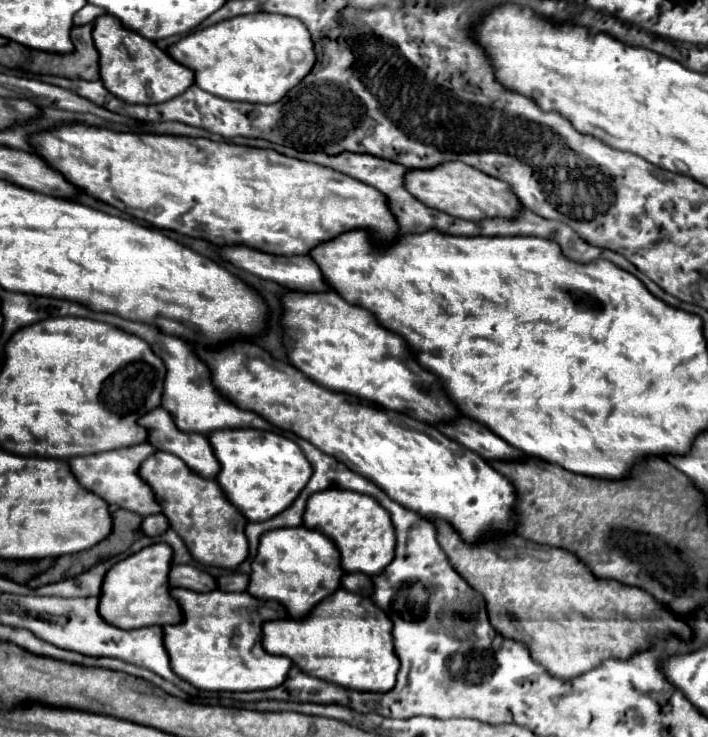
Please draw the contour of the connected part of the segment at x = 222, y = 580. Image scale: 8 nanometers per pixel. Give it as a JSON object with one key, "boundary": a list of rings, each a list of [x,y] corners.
{"boundary":[[[224,574],[218,580],[218,590],[224,592],[244,592],[248,586],[248,576],[246,574]]]}

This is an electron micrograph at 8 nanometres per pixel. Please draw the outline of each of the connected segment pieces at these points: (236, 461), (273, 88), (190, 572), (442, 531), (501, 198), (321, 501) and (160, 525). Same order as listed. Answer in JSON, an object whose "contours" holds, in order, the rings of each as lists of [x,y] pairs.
{"contours":[[[[226,428],[214,430],[208,436],[208,442],[220,462],[216,482],[224,490],[226,498],[250,522],[264,522],[284,512],[312,476],[312,466],[300,448],[292,440],[274,432],[254,428]]],[[[246,14],[196,30],[168,48],[168,54],[192,68],[194,82],[202,90],[238,102],[272,104],[292,90],[314,66],[316,54],[306,26],[280,14]]],[[[176,564],[170,570],[170,588],[188,588],[194,592],[216,590],[216,582],[210,574],[190,564]]],[[[430,520],[438,530],[438,542],[446,552],[452,568],[456,568],[456,572],[484,596],[494,628],[506,638],[524,642],[532,656],[544,664],[552,676],[568,680],[596,668],[606,658],[628,658],[634,652],[648,648],[652,644],[652,636],[656,634],[674,632],[680,636],[690,636],[690,626],[686,620],[674,612],[668,612],[668,608],[656,602],[648,592],[644,592],[644,588],[620,584],[618,580],[596,578],[576,554],[564,548],[558,548],[556,562],[540,560],[526,552],[520,552],[514,558],[500,558],[496,552],[490,552],[488,542],[466,542],[446,520]]],[[[444,162],[444,164],[438,164],[436,168],[426,168],[426,170],[408,168],[404,174],[404,188],[408,188],[412,196],[418,196],[422,204],[458,218],[466,218],[466,220],[482,220],[482,218],[494,218],[494,216],[512,218],[516,216],[516,212],[520,212],[520,202],[510,192],[508,184],[464,162]]],[[[322,490],[308,498],[308,506],[304,512],[304,526],[324,532],[336,548],[340,548],[342,568],[344,572],[362,572],[368,576],[380,574],[394,556],[396,536],[392,528],[392,520],[372,496],[364,496],[350,490]]],[[[152,514],[142,520],[142,532],[146,536],[158,536],[168,528],[168,520],[164,514]]]]}

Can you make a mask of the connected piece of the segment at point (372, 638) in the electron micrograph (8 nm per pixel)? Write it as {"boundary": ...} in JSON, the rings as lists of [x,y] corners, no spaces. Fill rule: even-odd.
{"boundary":[[[338,588],[300,620],[266,620],[262,646],[290,658],[304,674],[360,692],[388,692],[396,684],[400,660],[392,646],[392,620],[370,598]]]}

